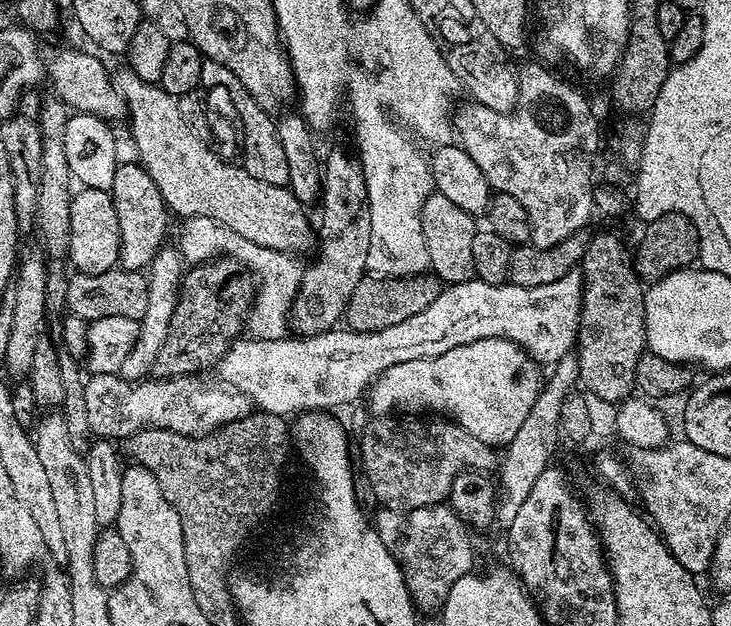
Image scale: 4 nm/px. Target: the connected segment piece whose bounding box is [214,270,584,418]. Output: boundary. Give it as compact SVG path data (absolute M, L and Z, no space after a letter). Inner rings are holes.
M574 270L570 274L566 274L566 278L558 278L558 282L550 282L550 286L518 286L511 282L502 284L487 284L484 280L475 278L462 281L460 284L448 284L444 286L438 294L434 302L426 307L426 310L419 311L412 318L406 318L400 325L390 326L388 329L378 330L377 332L356 332L351 331L347 327L337 326L330 332L323 332L317 336L306 336L303 338L285 338L283 340L257 340L255 338L237 338L233 340L232 345L226 350L226 354L222 357L218 364L215 365L214 372L217 372L219 379L223 381L227 387L236 388L239 392L245 392L252 400L253 405L259 411L269 412L270 414L278 414L285 418L291 417L293 414L299 414L309 410L337 410L343 404L352 404L356 399L363 397L371 387L373 381L376 380L381 373L385 372L390 366L394 366L398 362L414 362L422 358L434 358L438 354L446 354L446 350L454 350L454 346L466 346L466 342L474 342L482 338L502 338L509 340L515 344L519 344L531 359L539 362L541 365L555 366L564 356L569 355L576 347L576 336L580 332L580 303L582 302L582 294L584 293L584 278L579 271Z

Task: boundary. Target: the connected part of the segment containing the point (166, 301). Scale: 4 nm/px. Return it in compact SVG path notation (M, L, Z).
M165 246L161 248L151 264L146 269L148 277L148 289L150 290L150 300L146 306L146 314L138 322L138 338L134 346L126 354L126 358L120 363L119 376L123 380L138 381L153 375L158 354L164 348L164 340L168 337L168 327L170 318L176 309L176 300L180 296L180 282L186 271L182 263L182 257L175 247Z

